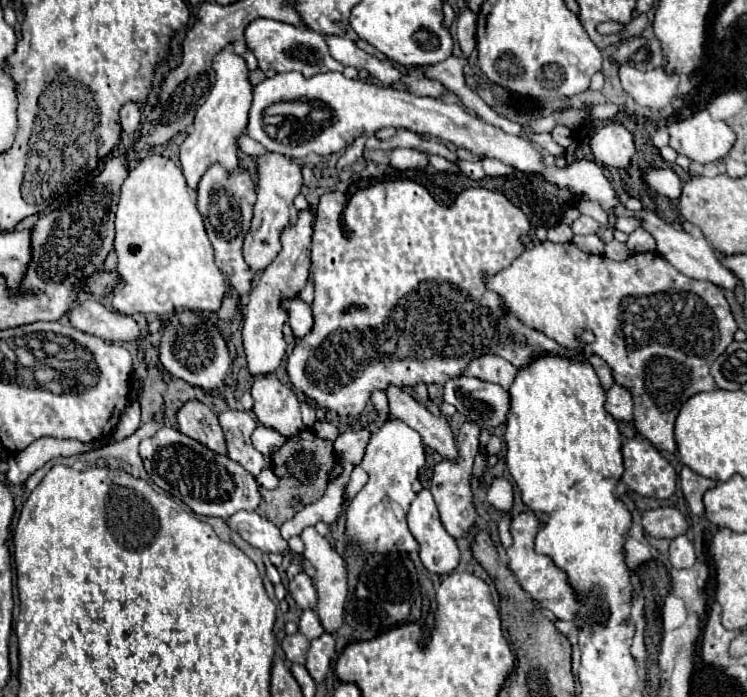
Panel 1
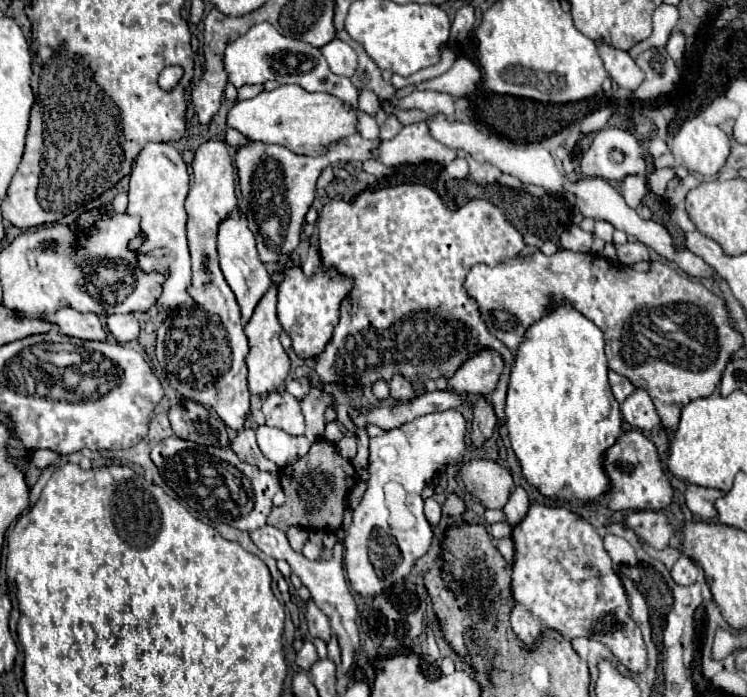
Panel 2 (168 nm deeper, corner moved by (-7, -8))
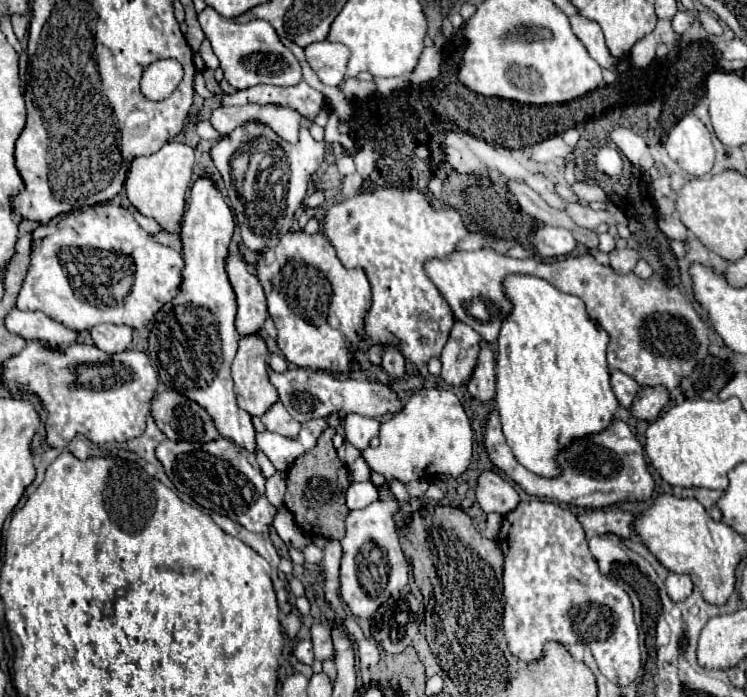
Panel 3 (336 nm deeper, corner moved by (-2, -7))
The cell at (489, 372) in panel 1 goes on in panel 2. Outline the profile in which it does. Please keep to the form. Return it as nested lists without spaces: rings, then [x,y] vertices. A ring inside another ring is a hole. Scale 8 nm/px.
[[[483,351],[467,359],[461,369],[449,379],[449,385],[459,393],[477,393],[491,395],[503,373],[503,359],[495,351]]]

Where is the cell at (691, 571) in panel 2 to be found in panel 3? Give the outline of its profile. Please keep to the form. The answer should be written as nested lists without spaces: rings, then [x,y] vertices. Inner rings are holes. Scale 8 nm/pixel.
[[[668,574],[666,578],[666,592],[670,596],[672,602],[682,602],[686,600],[690,594],[692,594],[694,586],[692,586],[692,580],[688,576],[682,576],[682,574]]]

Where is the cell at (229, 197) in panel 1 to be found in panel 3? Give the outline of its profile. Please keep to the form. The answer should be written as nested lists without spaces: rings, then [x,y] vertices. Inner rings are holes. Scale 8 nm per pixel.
[[[230,248],[230,256],[226,262],[230,284],[236,292],[236,330],[240,336],[258,334],[268,316],[266,298],[260,286],[260,280],[248,270],[248,264],[238,256],[238,248]]]

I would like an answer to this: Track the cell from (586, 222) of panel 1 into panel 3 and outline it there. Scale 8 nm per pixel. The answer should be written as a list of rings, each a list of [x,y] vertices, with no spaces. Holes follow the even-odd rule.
[[[540,224],[534,230],[534,248],[540,256],[554,258],[554,256],[570,254],[576,248],[576,240],[566,228]]]

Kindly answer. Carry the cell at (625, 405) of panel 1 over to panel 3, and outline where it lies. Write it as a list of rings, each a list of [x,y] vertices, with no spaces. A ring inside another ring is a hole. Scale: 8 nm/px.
[[[644,386],[632,404],[632,414],[642,420],[652,420],[670,402],[670,394],[664,386]]]

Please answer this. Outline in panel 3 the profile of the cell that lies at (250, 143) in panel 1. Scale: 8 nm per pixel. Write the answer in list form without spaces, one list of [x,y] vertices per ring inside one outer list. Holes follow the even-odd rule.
[[[200,120],[198,126],[196,126],[196,132],[202,140],[212,140],[214,142],[214,140],[220,138],[220,134],[216,134],[216,130],[212,128],[212,124],[208,120]]]

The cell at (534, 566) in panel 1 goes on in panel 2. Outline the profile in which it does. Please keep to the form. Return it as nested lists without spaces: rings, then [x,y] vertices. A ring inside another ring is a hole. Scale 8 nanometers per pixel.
[[[531,505],[527,517],[513,527],[513,543],[515,607],[511,611],[511,627],[525,645],[531,645],[545,627],[559,631],[565,639],[599,633],[599,641],[605,641],[615,659],[633,673],[647,667],[641,631],[629,619],[627,593],[623,593],[603,539],[591,523],[563,507]]]

